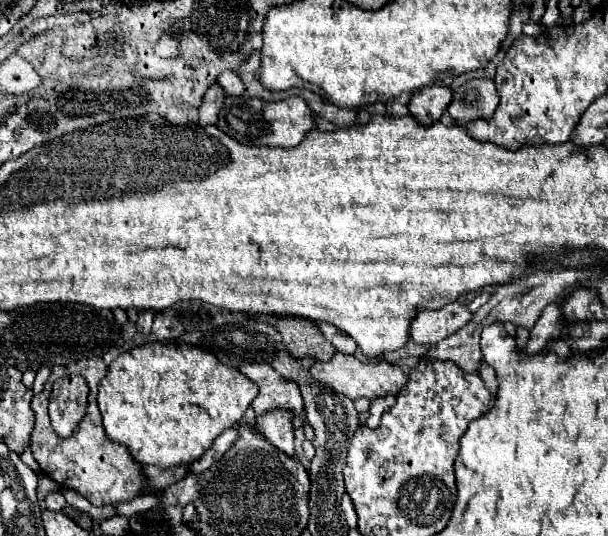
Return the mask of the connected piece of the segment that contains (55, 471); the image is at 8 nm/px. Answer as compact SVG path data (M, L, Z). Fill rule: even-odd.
M91 356L77 360L73 364L57 364L51 366L51 376L43 384L43 390L33 396L33 412L35 412L35 430L31 434L31 452L35 460L39 462L41 470L53 478L61 488L71 488L79 492L83 498L87 498L93 506L103 506L103 504L119 504L119 502L129 502L135 496L139 496L147 486L145 480L147 476L143 474L143 466L139 462L133 462L133 456L129 454L127 446L111 442L103 430L101 424L101 414L97 408L97 384L105 376L105 360L101 356ZM63 374L83 374L87 378L87 384L91 388L89 394L89 410L81 424L77 426L75 434L69 438L59 438L55 436L51 428L51 420L47 414L47 404L49 404L49 394L51 386L57 378Z

